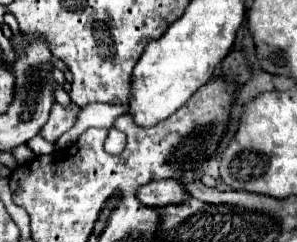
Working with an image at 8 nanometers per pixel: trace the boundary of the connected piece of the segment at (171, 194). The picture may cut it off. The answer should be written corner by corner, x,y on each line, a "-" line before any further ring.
154,180
138,188
138,200
144,206
166,206
186,198
188,194
176,180

